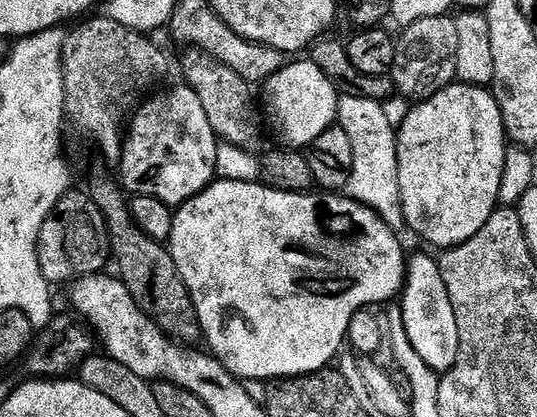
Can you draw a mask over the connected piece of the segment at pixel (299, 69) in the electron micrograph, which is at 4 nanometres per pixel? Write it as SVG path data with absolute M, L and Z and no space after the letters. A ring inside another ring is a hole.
M296 58L289 63L278 74L274 74L271 80L267 81L268 88L268 112L276 119L280 132L284 135L283 143L288 146L307 146L315 142L325 130L337 123L337 112L341 97L338 89L330 78L319 69L318 65L312 63L308 58Z

